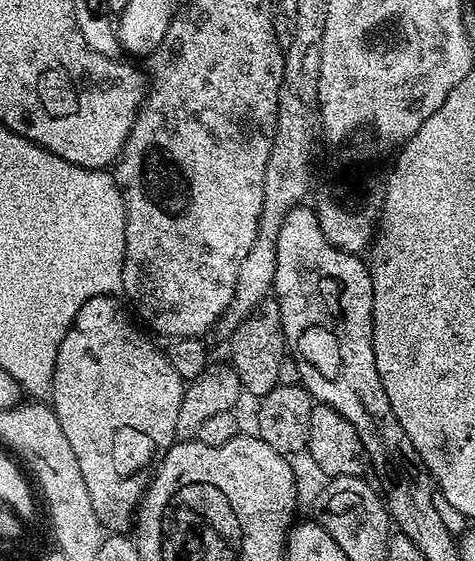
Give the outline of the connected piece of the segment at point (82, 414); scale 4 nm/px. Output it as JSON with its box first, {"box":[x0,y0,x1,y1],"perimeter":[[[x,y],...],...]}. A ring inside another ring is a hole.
{"box":[50,295,186,531],"perimeter":[[[105,295],[103,297],[91,297],[89,301],[81,307],[78,315],[72,320],[72,328],[62,339],[58,347],[56,356],[56,370],[52,376],[52,391],[50,394],[50,404],[58,415],[58,423],[62,423],[62,431],[66,434],[70,447],[74,447],[74,459],[78,459],[78,467],[82,467],[82,479],[86,479],[86,489],[90,491],[90,499],[94,503],[94,509],[105,526],[112,531],[128,531],[124,529],[133,528],[134,518],[144,500],[144,495],[148,491],[150,484],[150,474],[154,469],[154,462],[161,455],[168,452],[173,445],[177,444],[176,428],[178,427],[178,407],[182,407],[182,399],[186,382],[180,378],[178,371],[174,369],[163,348],[156,349],[152,341],[147,341],[138,330],[132,326],[132,321],[128,318],[126,310],[120,306],[121,298],[116,295]]]}

